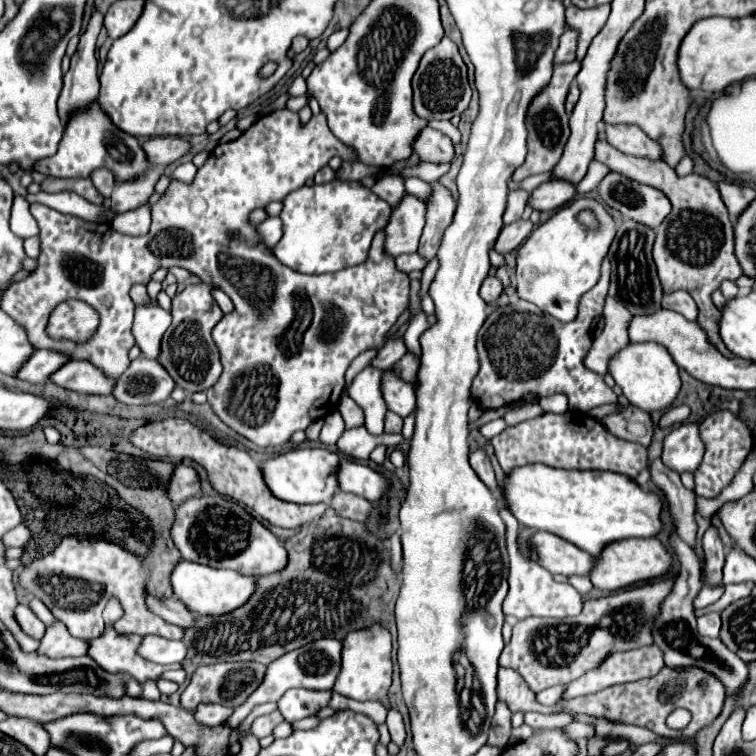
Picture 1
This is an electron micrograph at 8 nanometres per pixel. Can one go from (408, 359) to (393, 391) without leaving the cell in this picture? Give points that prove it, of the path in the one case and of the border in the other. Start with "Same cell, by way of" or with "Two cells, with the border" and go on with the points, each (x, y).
Two cells, with the border (392, 369), (396, 372), (397, 376), (399, 376), (400, 379), (402, 379), (402, 381), (414, 385)

